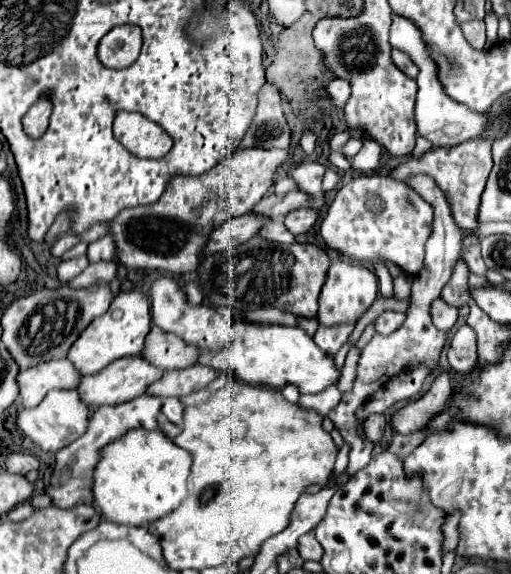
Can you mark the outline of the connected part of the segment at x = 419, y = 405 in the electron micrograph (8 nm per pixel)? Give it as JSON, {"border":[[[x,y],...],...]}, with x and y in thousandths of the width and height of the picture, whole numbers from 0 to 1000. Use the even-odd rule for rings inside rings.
{"border":[[[867,645],[855,652],[847,662],[843,676],[820,693],[800,704],[793,704],[785,714],[777,714],[765,725],[765,749],[773,756],[808,756],[816,753],[843,725],[863,718],[875,690],[883,686],[883,669],[879,669],[879,648]]]}

